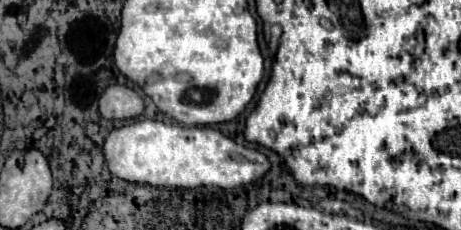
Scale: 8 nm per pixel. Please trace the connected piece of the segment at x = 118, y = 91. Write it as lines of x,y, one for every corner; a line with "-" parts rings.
109,85
99,99
99,111
105,119
133,119
143,109
143,97
125,85

